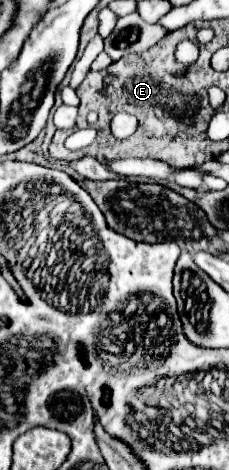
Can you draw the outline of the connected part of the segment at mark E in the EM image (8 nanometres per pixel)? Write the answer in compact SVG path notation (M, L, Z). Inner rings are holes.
M188 24L184 28L168 32L168 36L160 40L160 44L152 46L144 54L124 56L100 72L90 70L84 82L80 84L80 88L76 90L80 104L75 126L69 130L59 129L55 132L49 146L51 157L59 160L76 160L78 156L84 156L84 154L94 156L96 160L92 160L90 164L78 166L76 162L76 172L80 172L82 176L90 174L90 180L116 178L116 174L102 164L108 164L120 158L156 158L178 168L192 168L194 164L204 162L204 148L196 148L196 140L192 140L192 132L180 132L180 124L188 124L188 128L192 128L192 116L196 116L196 100L192 100L192 92L188 92L188 88L192 88L192 84L188 84L190 70L180 66L174 60L174 48L180 40L188 40ZM108 76L112 76L112 82L104 84ZM102 90L106 90L108 96L102 96ZM90 110L96 110L100 114L98 122L94 124L94 128L98 130L94 144L90 144L88 148L82 148L82 152L78 150L68 152L64 146L66 138L77 128L88 127L87 116ZM122 110L132 112L138 118L140 126L130 138L116 140L114 136L110 136L110 120L116 112L122 112Z

